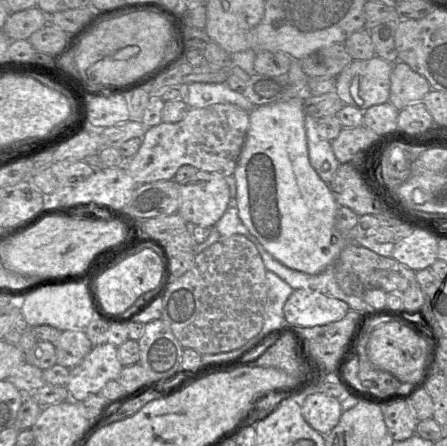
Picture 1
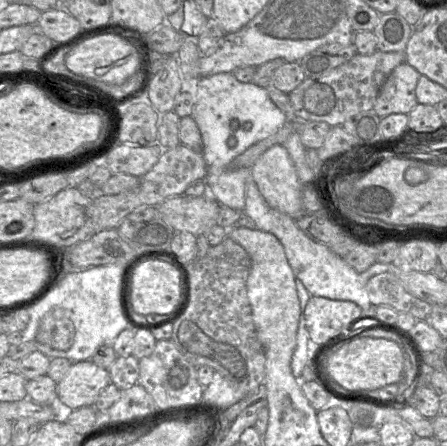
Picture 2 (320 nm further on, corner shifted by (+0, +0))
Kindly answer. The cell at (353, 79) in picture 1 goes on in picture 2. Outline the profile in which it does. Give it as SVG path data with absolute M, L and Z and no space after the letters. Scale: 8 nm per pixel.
M406 61L396 66L379 91L374 112L379 117L392 113L408 114L418 104L416 86L420 76Z

